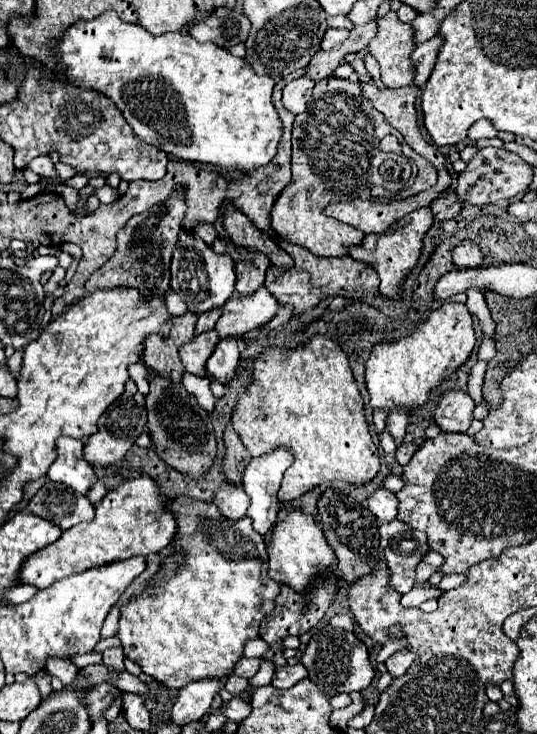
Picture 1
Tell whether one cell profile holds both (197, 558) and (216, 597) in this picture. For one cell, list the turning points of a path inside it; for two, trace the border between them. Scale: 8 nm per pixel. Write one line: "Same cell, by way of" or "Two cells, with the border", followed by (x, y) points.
Same cell, by way of (219, 574)

